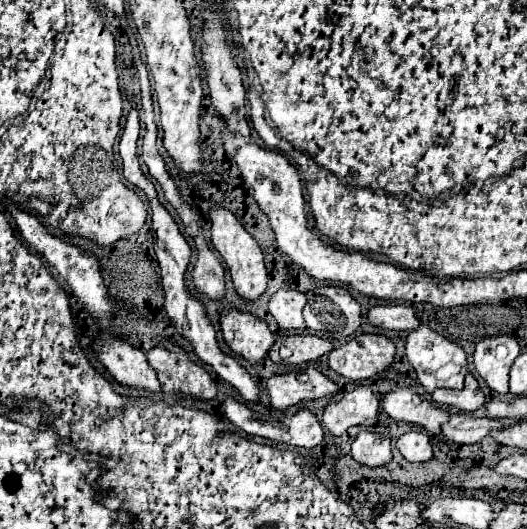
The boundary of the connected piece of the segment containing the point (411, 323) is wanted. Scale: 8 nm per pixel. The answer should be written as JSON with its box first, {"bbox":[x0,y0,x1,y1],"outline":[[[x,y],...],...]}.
{"bbox":[367,303,421,331],"outline":[[[399,303],[373,305],[367,311],[367,321],[375,327],[393,329],[393,331],[413,331],[421,325],[415,311],[409,305],[399,305]]]}

